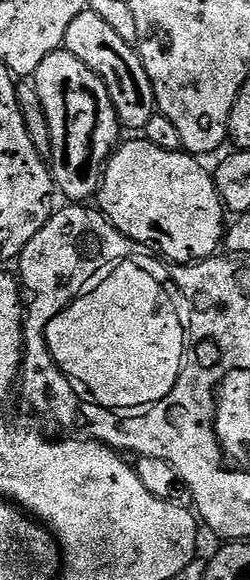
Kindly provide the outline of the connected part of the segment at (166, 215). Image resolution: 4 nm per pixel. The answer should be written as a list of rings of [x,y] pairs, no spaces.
[[[139,139],[139,141],[123,140],[118,148],[110,154],[109,161],[106,162],[106,168],[102,174],[102,186],[96,194],[97,208],[102,212],[111,225],[115,225],[123,235],[123,238],[135,241],[138,245],[147,245],[147,250],[153,251],[155,254],[161,255],[167,262],[176,265],[193,265],[195,261],[204,261],[207,257],[215,256],[219,252],[220,246],[224,241],[224,220],[222,221],[222,213],[224,214],[224,206],[218,188],[214,186],[214,178],[211,170],[205,169],[201,165],[197,156],[191,155],[185,151],[164,151],[160,147],[156,147],[151,141]]]

